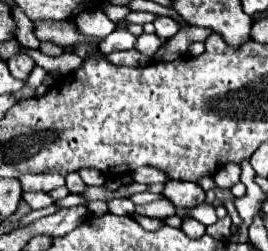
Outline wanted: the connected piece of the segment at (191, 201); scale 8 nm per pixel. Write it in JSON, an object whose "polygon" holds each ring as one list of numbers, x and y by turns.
{"polygon":[[171,180,171,182,167,182,163,196,167,196,177,208,195,208,205,202,205,192,195,182]]}

